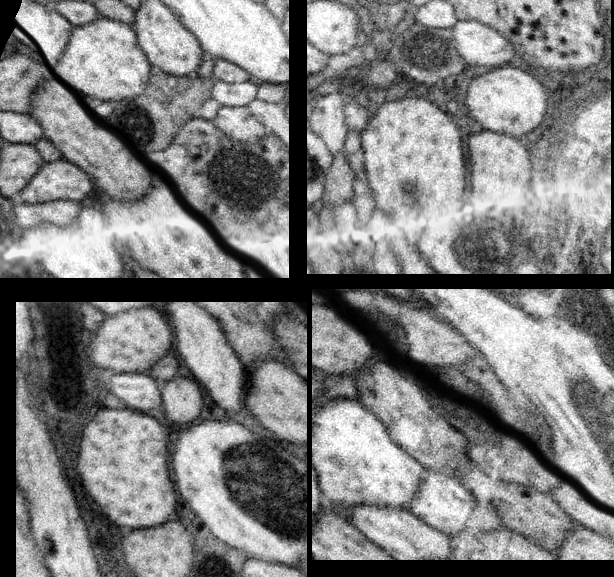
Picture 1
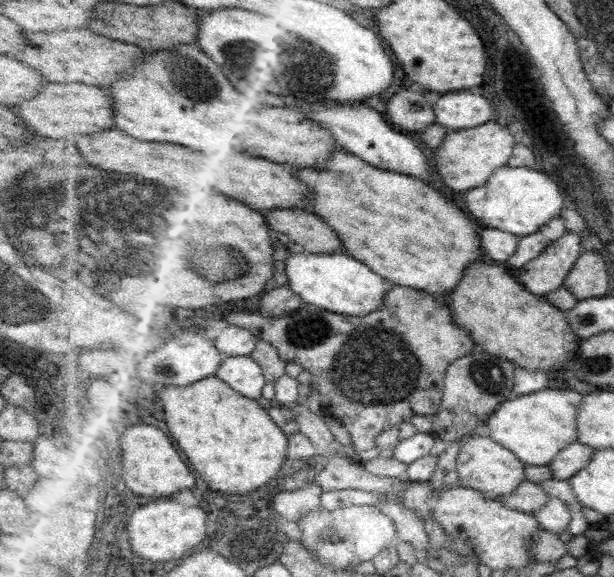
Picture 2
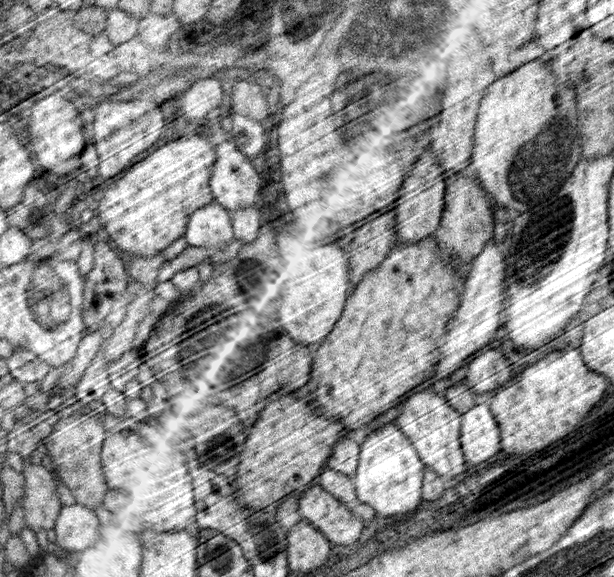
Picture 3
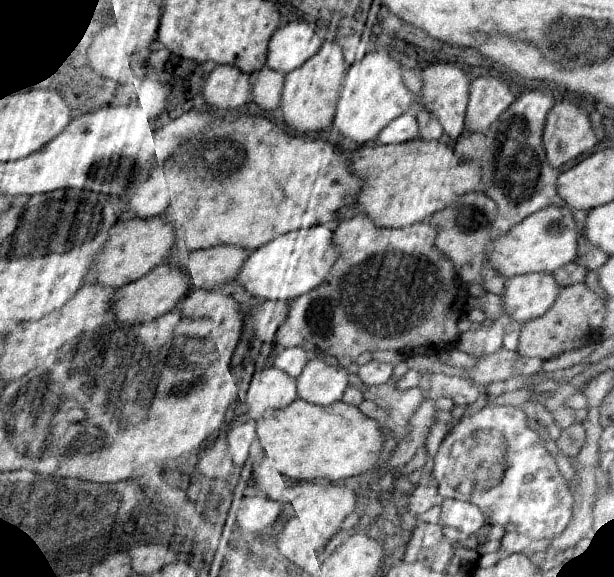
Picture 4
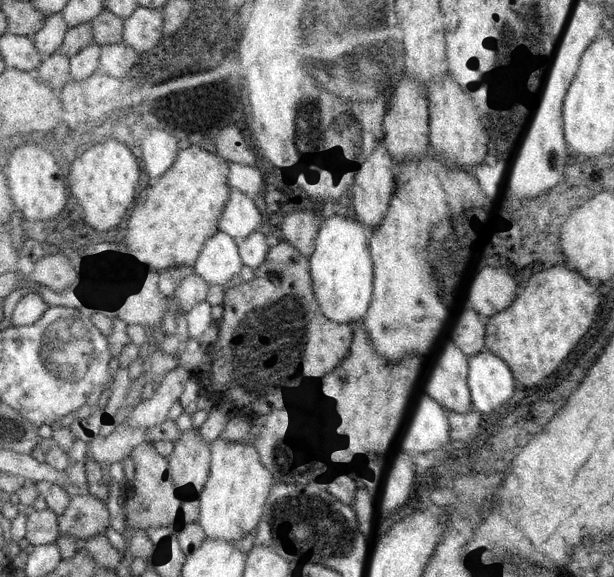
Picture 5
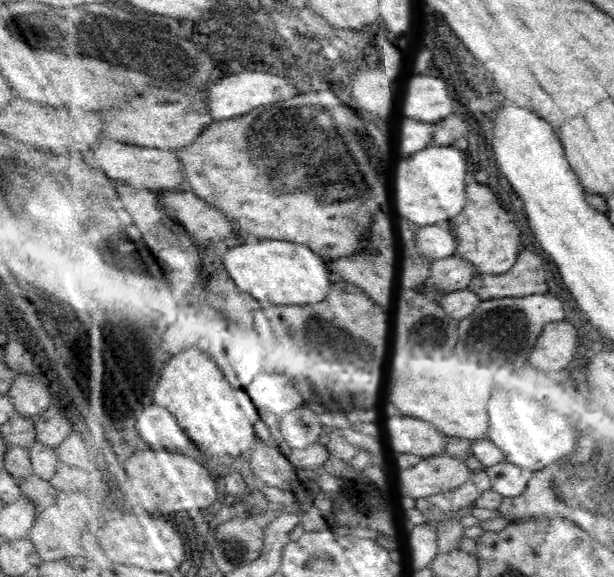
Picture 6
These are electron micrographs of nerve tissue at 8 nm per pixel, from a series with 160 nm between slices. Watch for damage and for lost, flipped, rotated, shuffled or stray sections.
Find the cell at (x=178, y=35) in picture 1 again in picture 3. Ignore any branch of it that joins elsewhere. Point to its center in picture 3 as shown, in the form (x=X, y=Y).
(x=123, y=455)

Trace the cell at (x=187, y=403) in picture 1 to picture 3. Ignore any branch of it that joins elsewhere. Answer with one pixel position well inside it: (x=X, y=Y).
(x=488, y=372)

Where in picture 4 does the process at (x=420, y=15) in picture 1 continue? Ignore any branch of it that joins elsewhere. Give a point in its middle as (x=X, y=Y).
(x=466, y=516)

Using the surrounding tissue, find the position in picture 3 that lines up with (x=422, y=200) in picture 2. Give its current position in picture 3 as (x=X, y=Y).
(x=388, y=394)

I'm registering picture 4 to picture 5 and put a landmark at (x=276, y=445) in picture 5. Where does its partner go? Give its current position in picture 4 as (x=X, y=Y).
(x=456, y=238)

